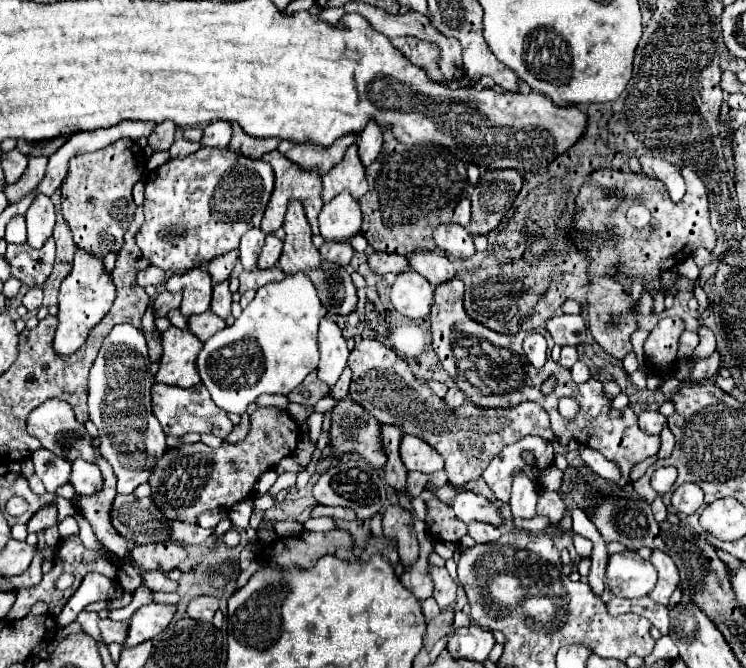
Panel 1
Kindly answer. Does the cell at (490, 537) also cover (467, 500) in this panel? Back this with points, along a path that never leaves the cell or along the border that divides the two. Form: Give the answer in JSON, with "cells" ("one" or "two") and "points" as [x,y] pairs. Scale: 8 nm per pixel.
{"cells":"two","points":[[468,526],[470,523],[480,522],[489,523],[489,526],[499,528]]}

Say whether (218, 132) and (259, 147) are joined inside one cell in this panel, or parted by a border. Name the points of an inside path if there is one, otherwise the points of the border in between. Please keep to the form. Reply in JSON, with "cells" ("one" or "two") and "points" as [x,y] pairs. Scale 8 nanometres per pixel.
{"cells":"two","points":[[229,148],[229,144],[231,143],[233,133],[233,127],[231,122]]}

